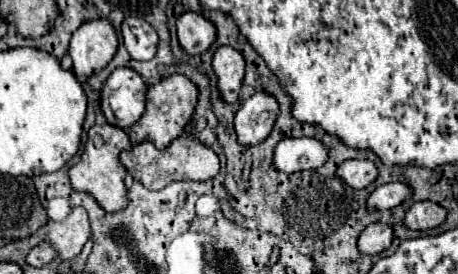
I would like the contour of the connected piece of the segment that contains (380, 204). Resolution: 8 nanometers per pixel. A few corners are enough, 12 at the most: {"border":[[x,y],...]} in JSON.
{"border":[[407,182],[383,184],[369,196],[371,210],[389,210],[409,200]]}

